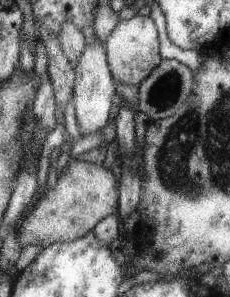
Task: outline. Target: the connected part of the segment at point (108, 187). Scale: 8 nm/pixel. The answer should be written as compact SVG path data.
M69 159L67 170L58 176L55 186L44 195L33 212L18 229L21 247L39 245L49 247L58 242L73 242L96 227L107 215L112 215L119 206L120 183L118 170L107 170L101 164Z

